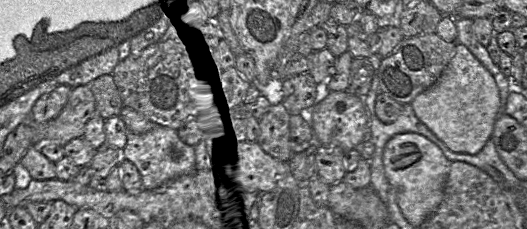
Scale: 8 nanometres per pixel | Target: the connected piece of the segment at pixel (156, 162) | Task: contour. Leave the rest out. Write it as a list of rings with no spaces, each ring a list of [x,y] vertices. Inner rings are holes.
[[[154,125],[146,133],[127,131],[127,143],[122,149],[122,158],[132,162],[138,169],[144,189],[154,189],[168,180],[190,174],[195,169],[195,149],[183,142],[177,131],[171,127]]]

